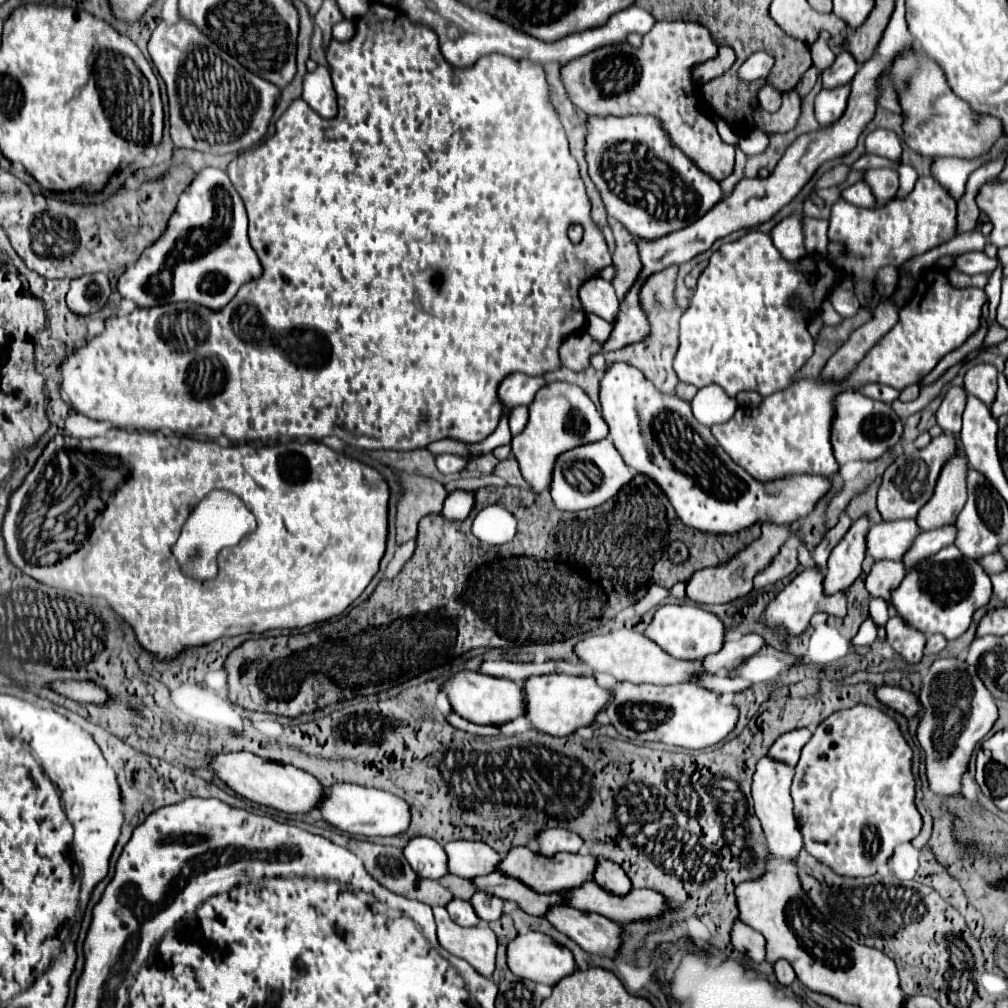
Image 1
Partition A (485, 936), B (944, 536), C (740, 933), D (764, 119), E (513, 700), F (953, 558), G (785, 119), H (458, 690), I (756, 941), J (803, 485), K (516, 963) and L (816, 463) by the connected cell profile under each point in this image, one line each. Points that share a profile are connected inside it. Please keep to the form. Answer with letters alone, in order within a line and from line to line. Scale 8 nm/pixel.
A
B
C I
D G
E H
F
J
K
L

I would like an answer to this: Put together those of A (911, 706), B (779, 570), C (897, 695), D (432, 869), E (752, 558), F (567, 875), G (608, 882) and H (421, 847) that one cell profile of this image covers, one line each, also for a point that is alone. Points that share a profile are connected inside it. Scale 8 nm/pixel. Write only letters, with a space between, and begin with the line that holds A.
A C
B
D H
E
F
G

